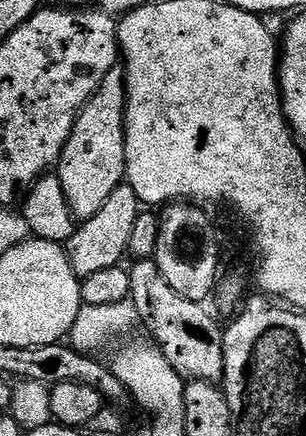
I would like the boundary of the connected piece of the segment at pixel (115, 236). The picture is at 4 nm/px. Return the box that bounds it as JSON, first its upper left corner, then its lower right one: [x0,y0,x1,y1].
[67,182,141,278]

